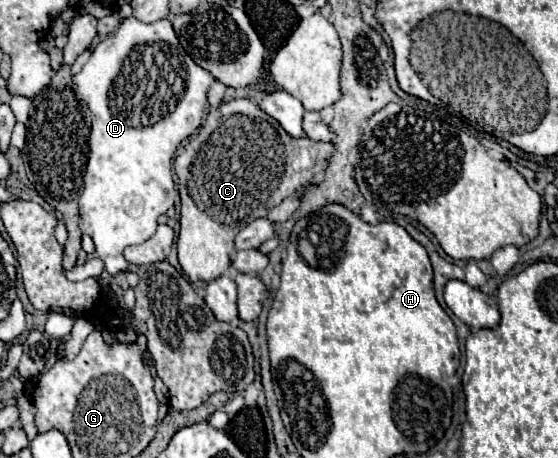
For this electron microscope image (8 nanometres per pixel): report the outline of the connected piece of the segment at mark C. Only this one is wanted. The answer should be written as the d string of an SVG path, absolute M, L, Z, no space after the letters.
M232 100L228 104L222 102L218 108L212 108L206 116L206 122L202 124L202 130L178 152L174 160L182 198L180 234L176 246L180 266L188 274L190 282L212 282L220 278L232 266L236 234L252 220L266 216L274 206L278 206L284 198L292 196L302 186L320 178L328 168L328 160L332 158L334 150L336 148L332 142L324 144L310 138L290 138L284 128L252 100Z

